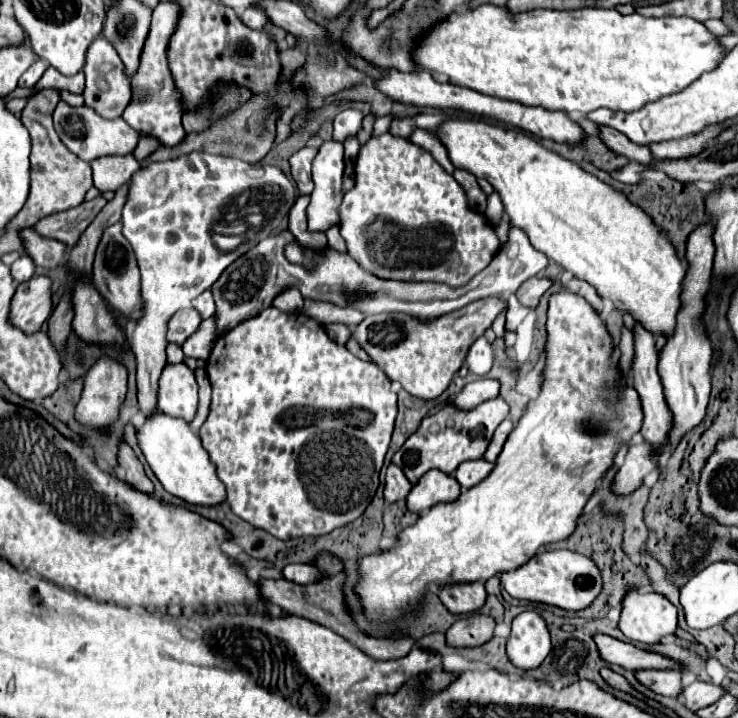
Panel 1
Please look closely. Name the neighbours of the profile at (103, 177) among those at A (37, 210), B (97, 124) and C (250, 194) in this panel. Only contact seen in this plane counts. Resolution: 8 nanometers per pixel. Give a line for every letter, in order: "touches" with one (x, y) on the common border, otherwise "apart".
A: touches (91, 174)
B: touches (110, 155)
C: touches (133, 174)

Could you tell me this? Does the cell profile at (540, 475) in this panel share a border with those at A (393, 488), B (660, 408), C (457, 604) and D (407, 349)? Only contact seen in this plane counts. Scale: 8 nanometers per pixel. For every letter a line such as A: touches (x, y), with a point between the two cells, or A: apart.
A: touches (504, 442)
B: touches (640, 407)
C: touches (460, 583)
D: apart

